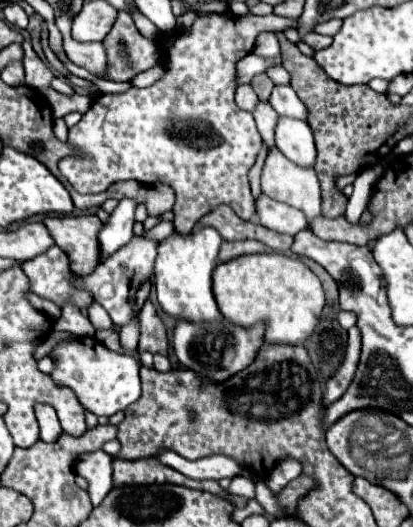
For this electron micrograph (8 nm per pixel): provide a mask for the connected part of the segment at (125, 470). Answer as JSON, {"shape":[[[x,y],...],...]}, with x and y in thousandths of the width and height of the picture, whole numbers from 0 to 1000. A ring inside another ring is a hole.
{"shape":[[[370,867],[346,871],[278,871],[274,875],[274,920],[370,920],[370,917],[429,917],[443,924],[492,928],[511,932],[516,939],[545,943],[545,928],[525,913],[467,913],[443,905],[438,898],[424,898],[424,890],[375,875]]]}

